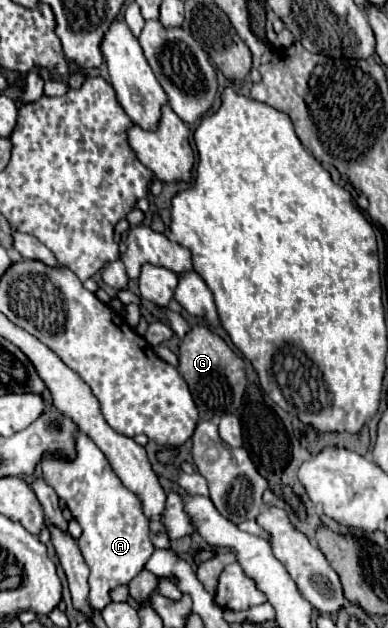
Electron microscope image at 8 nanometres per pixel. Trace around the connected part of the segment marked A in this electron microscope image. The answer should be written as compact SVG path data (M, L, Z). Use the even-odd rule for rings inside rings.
M77 431L75 435L75 457L67 459L65 455L61 455L59 459L45 455L41 461L43 467L43 477L45 481L57 491L59 499L63 499L69 507L69 511L73 513L73 517L77 519L77 523L81 525L83 533L79 537L79 549L89 565L89 605L103 611L109 603L111 603L111 591L119 585L129 585L129 581L145 567L147 559L153 555L155 547L151 545L149 539L149 523L147 517L141 513L141 503L137 499L137 495L133 495L117 477L117 473L113 471L111 463L105 459L103 451L83 433Z

